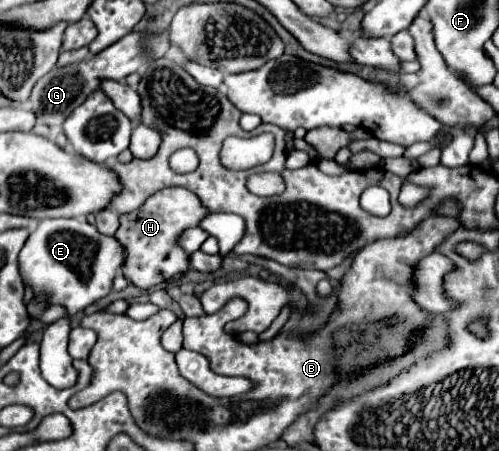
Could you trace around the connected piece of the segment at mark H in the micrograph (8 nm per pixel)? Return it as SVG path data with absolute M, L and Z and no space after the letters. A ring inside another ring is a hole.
M171 187L157 191L137 211L121 215L121 227L117 229L115 237L127 249L123 275L133 285L141 289L149 289L177 273L185 273L189 269L189 255L181 247L177 247L177 237L183 229L195 227L199 219L203 219L207 213L209 211L201 207L197 195L181 187Z

